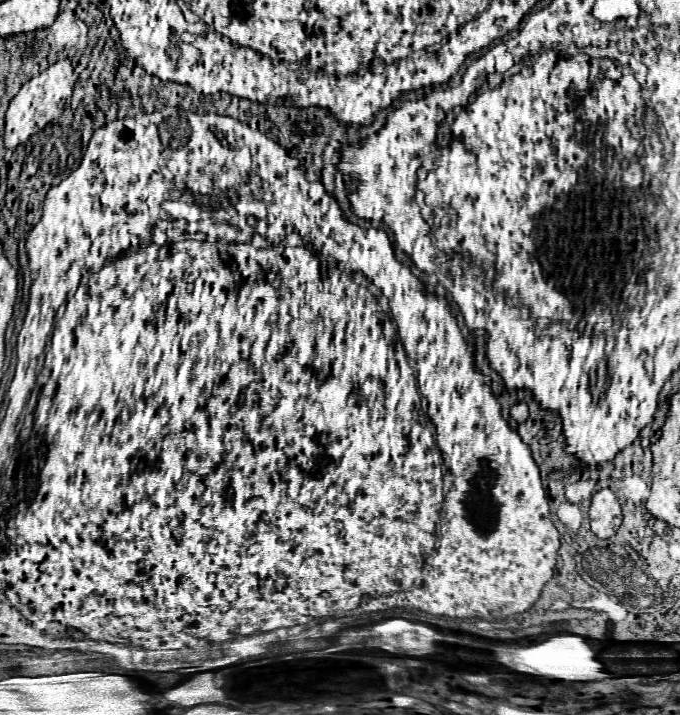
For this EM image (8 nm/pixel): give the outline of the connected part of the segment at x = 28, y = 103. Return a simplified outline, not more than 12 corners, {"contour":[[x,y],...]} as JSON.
{"contour":[[57,60],[25,82],[5,118],[15,148],[63,114],[77,74]]}

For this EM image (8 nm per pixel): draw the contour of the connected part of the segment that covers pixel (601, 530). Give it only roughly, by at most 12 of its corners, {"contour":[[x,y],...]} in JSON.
{"contour":[[609,488],[593,496],[589,518],[597,538],[621,526],[617,496]]}

